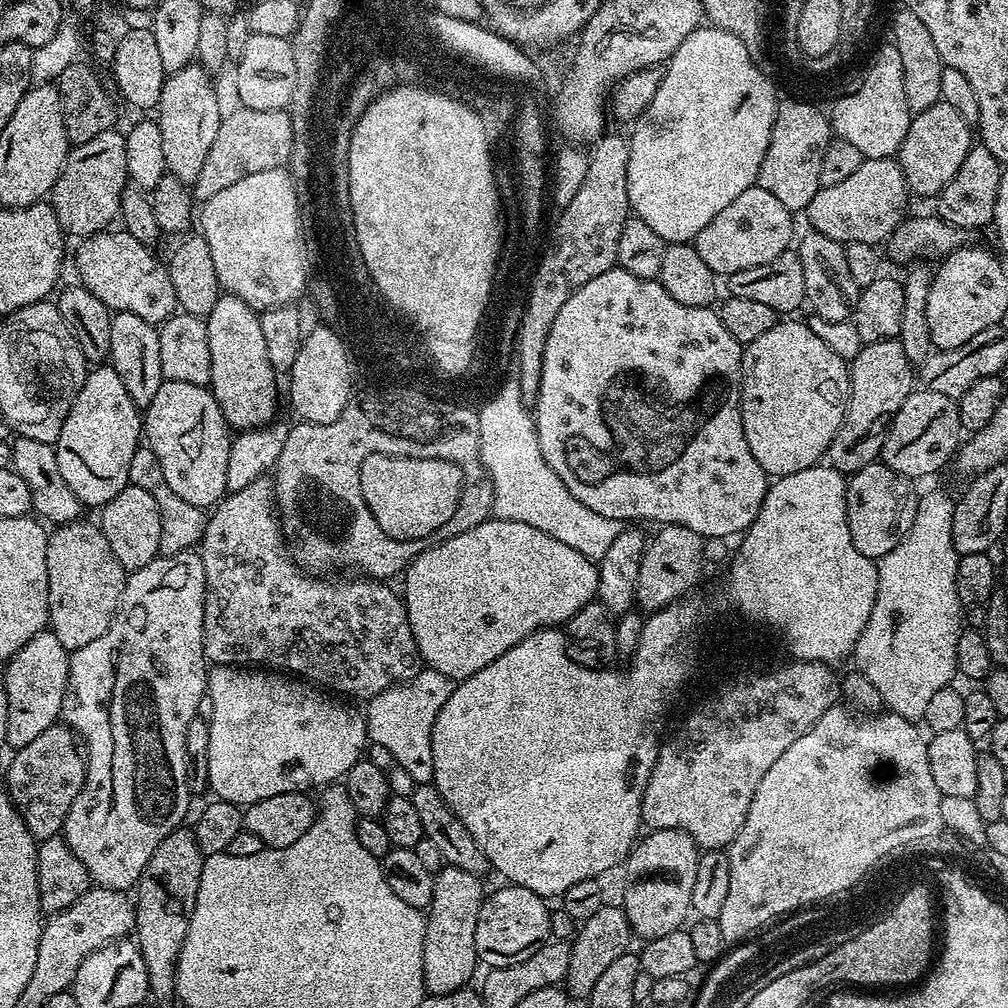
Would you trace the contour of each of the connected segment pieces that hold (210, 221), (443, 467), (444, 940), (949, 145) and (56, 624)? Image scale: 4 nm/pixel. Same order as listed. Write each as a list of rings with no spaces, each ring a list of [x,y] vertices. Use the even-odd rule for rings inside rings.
[[[284,168],[250,174],[234,186],[203,201],[198,228],[214,257],[214,274],[227,295],[242,298],[251,308],[283,308],[305,295],[307,264],[302,244],[296,185]]]
[[[370,454],[360,467],[360,485],[362,498],[370,508],[370,514],[374,514],[374,522],[389,526],[395,520],[404,520],[408,516],[412,524],[448,526],[453,523],[455,502],[448,496],[441,500],[428,500],[424,492],[460,492],[466,488],[466,479],[463,468],[455,459]]]
[[[447,866],[434,876],[434,894],[426,909],[424,939],[424,990],[433,996],[445,996],[465,987],[478,969],[474,930],[478,926],[478,910],[486,895],[485,881],[468,870]]]
[[[944,100],[930,106],[930,110],[915,113],[898,153],[898,163],[908,183],[909,193],[913,197],[939,196],[946,182],[950,182],[950,178],[958,174],[958,166],[962,166],[973,143],[973,129]]]
[[[79,518],[53,527],[46,546],[48,628],[70,654],[106,634],[120,605],[126,579],[126,569],[114,558],[99,523],[87,524],[85,520]]]

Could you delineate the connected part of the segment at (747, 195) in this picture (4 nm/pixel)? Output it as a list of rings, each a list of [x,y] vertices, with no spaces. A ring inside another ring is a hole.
[[[753,186],[742,190],[742,194],[738,194],[738,198],[734,198],[734,202],[730,202],[730,206],[726,206],[726,210],[721,210],[707,226],[702,226],[702,230],[696,235],[694,246],[698,250],[698,255],[702,257],[702,262],[706,262],[706,266],[710,266],[713,274],[720,278],[727,278],[730,274],[738,274],[738,270],[750,270],[750,266],[762,266],[762,262],[774,262],[774,258],[778,258],[782,253],[789,251],[794,244],[792,220],[794,220],[793,213],[789,212],[786,206],[782,206],[782,202],[778,202],[778,198],[774,198],[774,194],[770,194],[770,190],[762,190],[758,186]]]

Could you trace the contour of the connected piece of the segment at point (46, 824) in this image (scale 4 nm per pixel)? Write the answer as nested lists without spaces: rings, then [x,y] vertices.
[[[57,722],[50,726],[50,730],[42,730],[34,742],[11,753],[12,761],[8,764],[3,783],[12,805],[26,822],[28,833],[38,842],[63,833],[66,814],[70,814],[70,806],[74,806],[84,789],[88,766],[81,744],[80,737],[67,724]]]

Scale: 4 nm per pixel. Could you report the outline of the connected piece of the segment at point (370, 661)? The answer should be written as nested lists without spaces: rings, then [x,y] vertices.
[[[261,478],[250,482],[250,486],[242,486],[242,490],[228,492],[219,504],[211,509],[204,526],[204,536],[200,539],[198,551],[202,558],[206,586],[204,587],[204,659],[209,665],[231,664],[233,666],[263,666],[268,670],[283,670],[296,678],[303,678],[313,685],[333,693],[345,692],[348,696],[364,696],[371,698],[390,686],[402,684],[414,678],[422,667],[420,651],[414,642],[414,634],[410,630],[408,615],[404,609],[401,593],[391,588],[391,583],[371,578],[359,578],[349,584],[331,584],[331,579],[317,578],[309,574],[296,563],[286,547],[286,537],[282,531],[282,520],[278,515],[278,505],[274,499],[274,484],[271,479]]]

